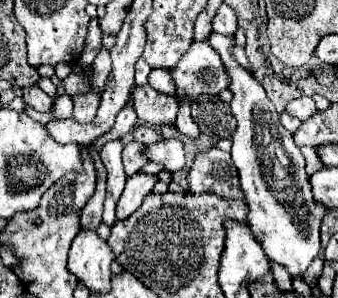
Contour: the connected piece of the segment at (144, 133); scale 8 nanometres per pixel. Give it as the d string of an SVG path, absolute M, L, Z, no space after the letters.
M137 126L135 128L135 140L137 142L141 142L141 144L155 144L155 142L161 142L163 140L163 136L161 134L157 134L155 130L151 130L151 128L147 128L147 126Z

